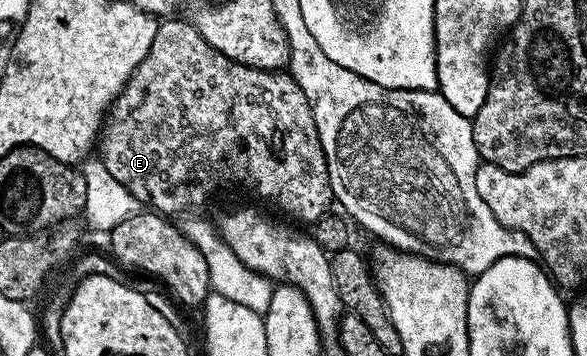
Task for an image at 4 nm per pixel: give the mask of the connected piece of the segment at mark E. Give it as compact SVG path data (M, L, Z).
M170 16L159 21L156 40L152 40L152 48L148 48L148 56L140 62L136 72L132 74L126 87L123 88L120 96L108 111L108 117L104 122L104 133L100 138L100 157L102 163L136 196L136 200L142 202L143 207L157 212L163 216L186 216L191 212L198 212L202 205L213 196L217 190L222 190L225 186L238 186L243 182L254 194L259 194L262 198L267 198L274 206L279 206L290 218L299 218L306 224L313 224L320 220L320 216L331 213L332 203L335 201L332 192L332 184L328 176L328 164L324 156L324 148L318 143L318 129L316 120L312 116L312 108L308 104L308 96L296 84L296 80L286 72L275 72L273 70L257 70L251 66L240 64L224 52L216 52L200 32L192 28L189 21L181 22L178 16Z

